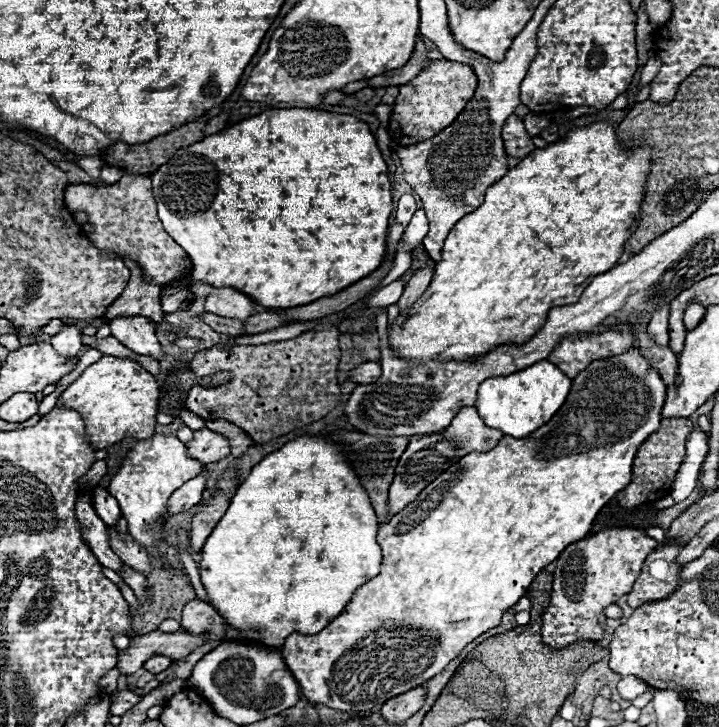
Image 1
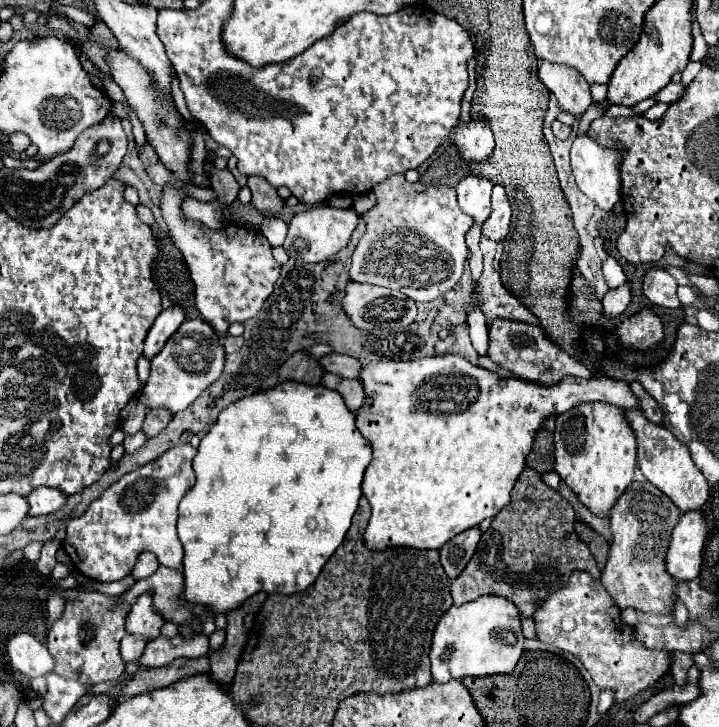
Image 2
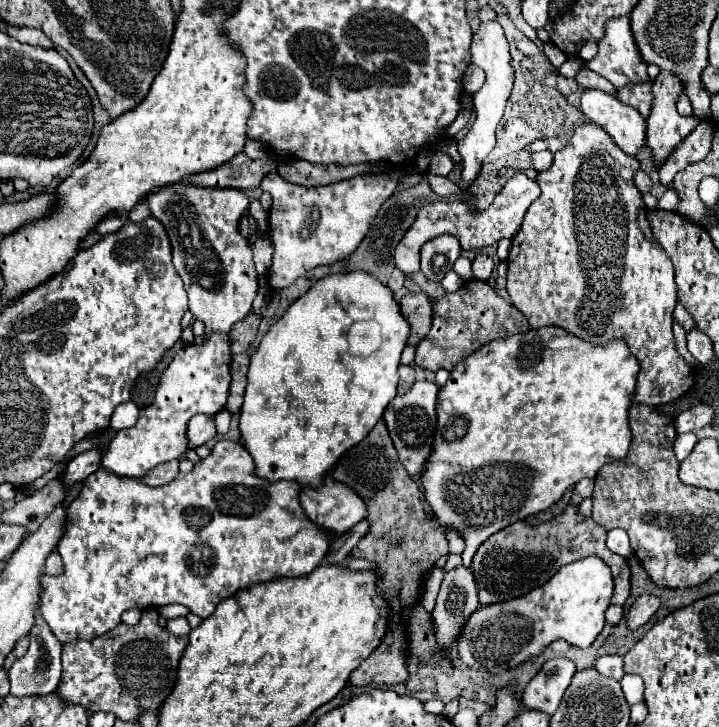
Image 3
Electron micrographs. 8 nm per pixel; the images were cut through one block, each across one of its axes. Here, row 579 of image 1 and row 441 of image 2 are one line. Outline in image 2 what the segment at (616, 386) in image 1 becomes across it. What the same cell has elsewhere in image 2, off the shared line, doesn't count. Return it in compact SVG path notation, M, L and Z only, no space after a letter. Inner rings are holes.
M444 354L444 356L432 356L432 358L416 358L416 360L406 360L404 362L378 362L378 364L364 364L362 368L362 376L360 380L364 382L366 388L366 404L362 406L362 412L356 412L356 426L362 432L362 436L366 436L372 442L374 448L374 458L370 462L370 466L366 468L363 482L362 494L368 498L370 506L372 506L372 516L368 522L368 528L364 532L364 540L368 548L388 548L388 546L410 546L410 548L442 548L450 538L454 538L456 534L478 526L484 518L494 518L496 512L500 512L506 504L510 504L510 492L520 476L520 472L526 466L526 458L532 452L532 444L534 444L534 436L538 434L538 430L544 426L544 422L552 416L558 416L566 410L570 410L574 404L582 402L582 400L602 400L602 402L610 402L622 410L638 410L638 396L630 390L630 382L614 378L604 374L602 370L594 370L592 378L578 378L578 376L564 376L558 384L534 384L534 382L526 382L526 380L518 380L518 378L502 378L496 372L482 368L482 366L474 366L472 362L464 360L462 356L454 356L454 354Z

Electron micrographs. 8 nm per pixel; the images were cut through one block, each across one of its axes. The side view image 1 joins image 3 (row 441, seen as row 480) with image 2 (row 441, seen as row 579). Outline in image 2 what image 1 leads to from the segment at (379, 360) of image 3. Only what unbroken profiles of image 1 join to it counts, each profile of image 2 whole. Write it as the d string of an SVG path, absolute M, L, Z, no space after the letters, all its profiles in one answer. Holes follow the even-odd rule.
M286 380L274 388L254 392L250 396L244 396L230 406L226 406L216 424L210 428L210 432L202 438L198 446L198 454L194 458L194 470L196 470L196 484L192 490L182 498L178 508L178 538L184 544L184 580L186 580L186 600L192 604L206 604L214 608L214 614L228 612L238 608L246 598L250 598L256 592L280 592L280 594L294 594L306 590L320 574L322 566L328 562L328 558L336 552L336 548L342 544L350 520L356 512L358 500L362 496L362 476L366 466L372 460L372 444L368 438L360 434L356 428L356 414L352 414L346 408L346 402L336 390L330 390L326 386L310 386L304 382Z

